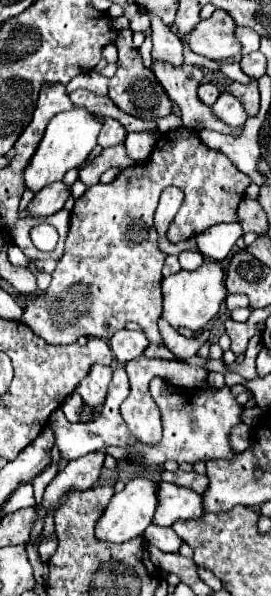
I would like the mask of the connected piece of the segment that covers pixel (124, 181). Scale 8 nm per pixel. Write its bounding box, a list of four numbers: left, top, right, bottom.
[22,127,252,345]

